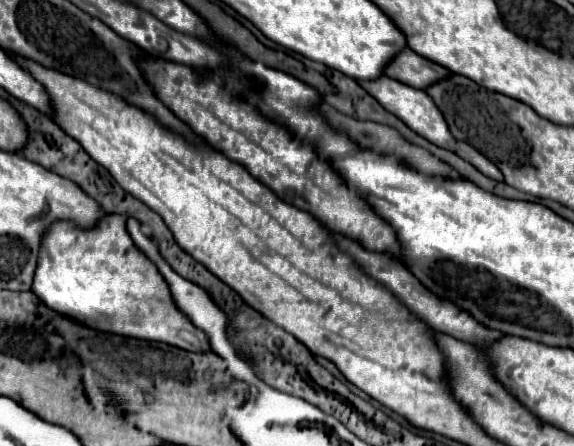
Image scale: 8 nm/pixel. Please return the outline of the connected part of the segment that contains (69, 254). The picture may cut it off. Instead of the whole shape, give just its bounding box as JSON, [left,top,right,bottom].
[32,215,210,351]

